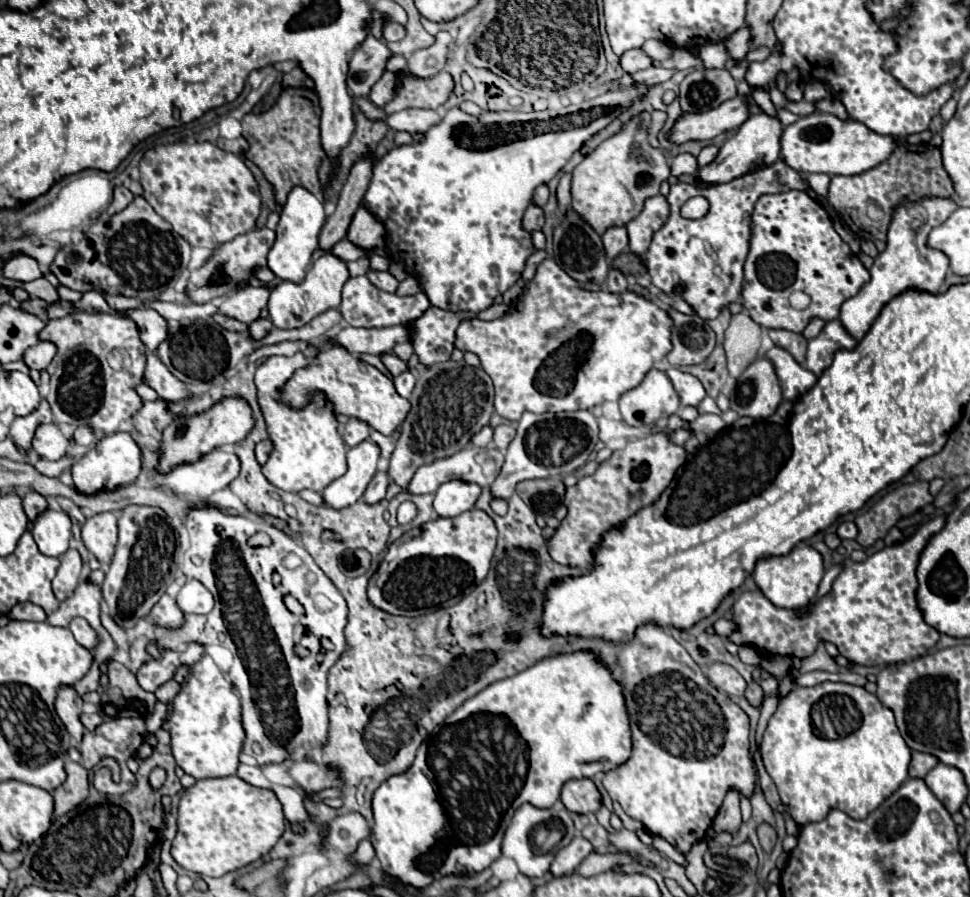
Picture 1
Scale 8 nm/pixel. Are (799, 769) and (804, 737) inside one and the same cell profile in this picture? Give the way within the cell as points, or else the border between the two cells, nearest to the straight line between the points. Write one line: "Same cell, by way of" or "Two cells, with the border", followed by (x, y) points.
Same cell, by way of (803, 754)

